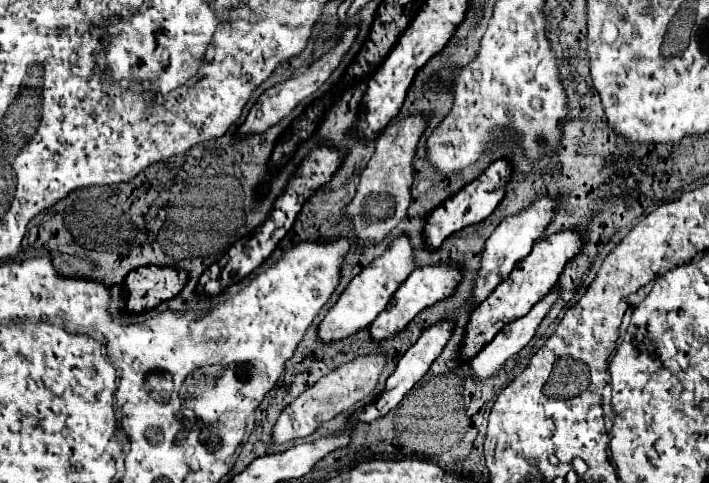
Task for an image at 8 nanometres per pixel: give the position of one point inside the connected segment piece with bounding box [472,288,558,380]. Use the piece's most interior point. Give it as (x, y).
(515, 335)

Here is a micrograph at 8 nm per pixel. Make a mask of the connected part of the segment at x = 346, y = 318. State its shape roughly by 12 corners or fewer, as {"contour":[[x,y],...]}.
{"contour":[[406,234],[352,278],[318,328],[334,342],[370,326],[416,270]]}

